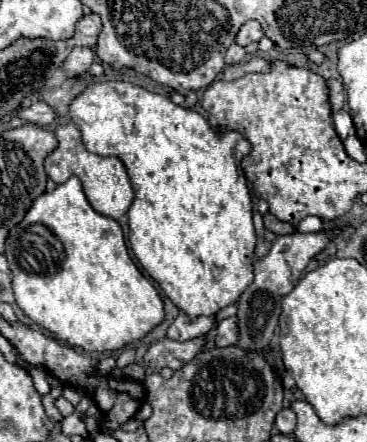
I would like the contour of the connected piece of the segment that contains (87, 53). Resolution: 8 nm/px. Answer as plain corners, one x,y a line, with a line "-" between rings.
76,47
76,49
72,49
72,53
62,63
62,71
64,71
66,77
76,77
76,75
86,73
92,63
94,63
92,49
88,49
88,47

